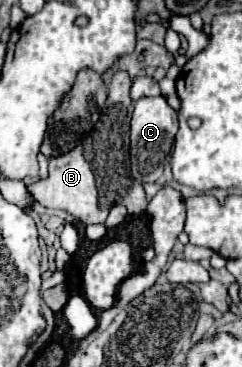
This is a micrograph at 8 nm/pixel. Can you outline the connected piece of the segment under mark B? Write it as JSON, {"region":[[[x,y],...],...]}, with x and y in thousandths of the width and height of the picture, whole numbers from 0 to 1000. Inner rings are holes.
{"region":[[[322,392],[306,409],[281,420],[256,420],[240,431],[207,431],[207,480],[190,490],[149,490],[140,501],[116,507],[149,550],[165,550],[190,567],[223,572],[264,572],[298,583],[314,599],[339,610],[355,605],[355,567],[347,567],[347,540],[405,540],[405,507],[397,507],[397,480],[380,469],[380,452],[355,441],[339,398]]]}

